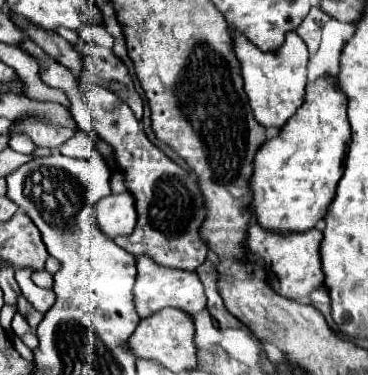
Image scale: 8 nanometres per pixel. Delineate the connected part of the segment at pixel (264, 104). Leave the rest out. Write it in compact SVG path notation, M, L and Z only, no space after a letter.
M233 32L233 48L241 64L241 76L245 82L245 92L249 96L255 120L265 128L281 128L305 100L307 58L309 58L305 42L295 32L289 32L285 36L283 46L279 46L273 52L263 52L257 50L243 34Z

